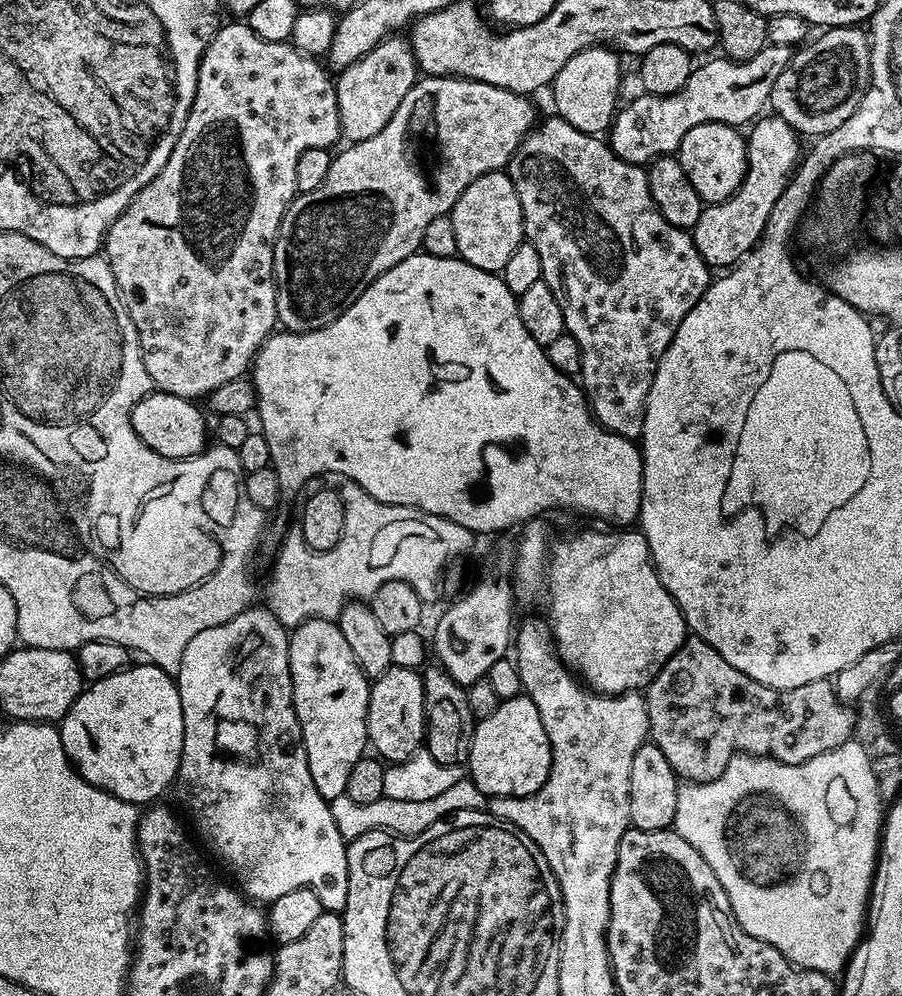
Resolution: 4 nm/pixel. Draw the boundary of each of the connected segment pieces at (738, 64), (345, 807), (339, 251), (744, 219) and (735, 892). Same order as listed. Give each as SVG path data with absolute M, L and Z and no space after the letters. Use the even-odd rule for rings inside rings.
M767 43L749 60L719 58L708 60L705 64L697 63L682 90L665 96L640 94L625 108L623 105L612 118L607 143L612 145L618 158L631 164L648 166L660 156L679 153L686 130L694 130L694 126L710 123L747 125L769 107L774 82L778 82L778 74L786 70L792 54L791 48Z
M463 778L455 782L450 789L443 791L442 794L437 794L434 798L429 798L426 801L402 801L383 796L378 798L378 802L359 804L353 802L349 796L343 795L334 798L330 803L334 826L338 826L338 834L342 834L345 842L351 842L362 838L362 834L367 832L394 832L397 836L417 836L422 834L422 830L434 826L434 822L438 822L458 810L483 812L487 809L488 801L489 797L484 796L482 790L478 790L478 786L471 778Z
M421 75L417 79L416 85L406 94L406 98L402 98L402 102L398 102L398 110L394 110L390 122L386 122L386 126L382 126L382 130L378 130L378 134L374 134L374 138L349 143L344 146L348 148L342 149L340 153L337 151L332 157L330 174L324 179L322 186L318 186L318 190L301 192L292 199L292 205L288 207L280 223L274 246L274 270L272 273L276 279L277 321L290 332L309 332L330 326L330 322L334 322L340 317L378 277L386 274L386 270L398 266L398 262L402 262L406 258L417 255L424 242L426 226L430 226L430 222L434 222L434 218L448 216L453 206L458 202L462 190L466 190L466 186L470 186L470 182L482 178L482 174L507 169L509 162L516 155L518 146L527 138L528 133L532 131L538 120L536 108L528 100L531 99L525 93L502 90L502 86L490 86L486 82L468 80L465 76Z
M761 115L748 130L748 169L742 186L738 186L730 198L701 207L698 222L690 229L698 254L702 254L712 270L727 270L739 264L740 259L760 243L770 218L770 210L774 210L774 202L778 202L782 190L786 190L788 180L802 155L801 137L781 116Z
M853 738L834 750L826 750L806 762L797 764L778 762L768 756L737 754L730 757L728 765L722 770L722 774L718 774L718 778L705 784L680 784L674 831L686 838L686 842L690 842L690 846L694 846L694 850L698 850L702 858L706 858L706 866L714 870L714 878L718 878L718 882L722 882L722 890L728 892L732 913L742 930L759 940L768 940L770 946L782 950L784 957L797 968L809 968L829 974L845 971L853 949L860 943L866 931L868 898L872 891L872 877L876 871L878 849L882 839L882 797L878 794L878 786L874 782L872 762L873 759L867 756L859 741Z

